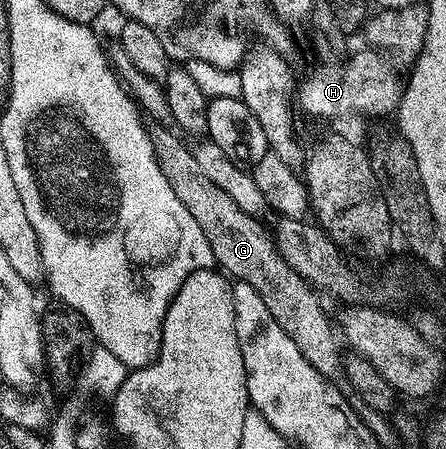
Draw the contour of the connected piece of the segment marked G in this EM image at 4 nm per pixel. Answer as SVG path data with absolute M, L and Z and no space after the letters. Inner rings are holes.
M165 124L152 127L151 137L157 162L167 180L171 180L175 194L179 200L183 200L191 216L195 216L199 228L203 228L203 236L207 236L207 244L211 244L214 263L230 279L251 284L251 288L263 296L263 304L267 304L271 316L275 316L275 324L279 324L279 328L283 328L283 332L295 340L295 348L303 352L311 368L327 379L336 379L336 374L340 375L343 370L342 343L334 323L333 326L329 323L321 307L322 299L318 291L305 282L303 276L299 276L299 272L287 264L287 260L283 260L270 231L256 222L258 219L254 215L243 212L243 208L239 208L239 204L235 204L235 200L231 200L223 188L215 188L215 184L211 184L211 180L199 172L199 164L195 164L195 156L188 145L184 146Z

